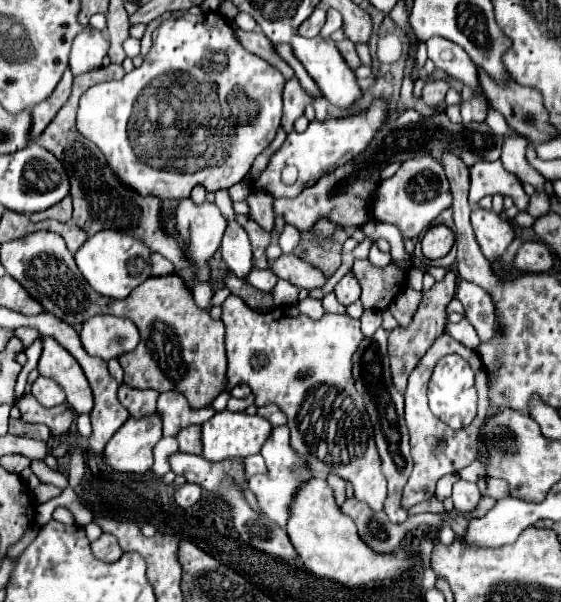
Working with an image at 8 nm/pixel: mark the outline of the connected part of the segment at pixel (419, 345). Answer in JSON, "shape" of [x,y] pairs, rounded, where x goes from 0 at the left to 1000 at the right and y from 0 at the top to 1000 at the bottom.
{"shape":[[[802,447],[788,467],[774,470],[774,477],[756,487],[756,497],[752,497],[752,503],[749,503],[749,510],[745,510],[734,537],[727,543],[706,543],[695,553],[695,560],[692,560],[692,586],[695,586],[699,633],[702,633],[702,640],[706,640],[706,646],[713,653],[720,653],[724,636],[727,636],[727,623],[742,610],[745,596],[766,580],[766,573],[774,570],[774,563],[791,553],[791,540],[795,540],[795,507],[813,490],[813,470],[816,470],[816,457],[813,457],[813,450]]]}

